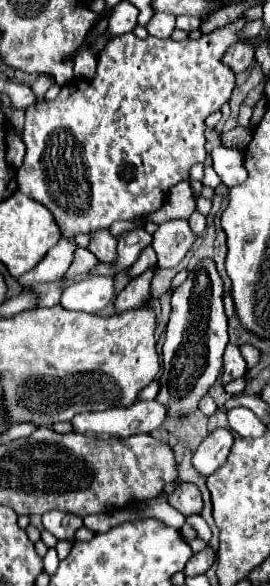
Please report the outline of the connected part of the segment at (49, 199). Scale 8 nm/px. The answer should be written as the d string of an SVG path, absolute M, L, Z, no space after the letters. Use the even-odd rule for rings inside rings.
M240 17L238 21L222 27L222 29L216 29L208 35L202 35L198 41L192 41L192 39L182 39L182 41L174 41L174 39L156 39L156 37L148 37L148 39L138 39L136 35L132 33L126 33L126 35L120 35L120 37L114 37L106 49L98 55L98 71L96 71L96 77L94 79L74 79L70 81L68 85L62 87L60 95L54 99L54 101L44 101L44 103L38 103L38 105L30 105L26 109L26 123L24 123L24 131L22 131L22 141L26 145L26 155L24 155L24 163L20 167L20 173L18 173L18 191L20 191L20 181L22 181L22 193L38 203L42 203L46 209L52 211L56 223L60 225L62 229L62 235L66 239L70 239L72 235L76 233L92 233L96 229L108 229L114 221L136 221L152 211L156 211L158 207L162 207L164 203L164 197L168 193L170 187L174 187L176 183L180 181L186 181L188 179L188 171L192 165L196 163L204 163L206 159L206 149L204 149L204 119L210 115L210 113L216 113L220 111L220 107L230 99L232 95L232 89L234 89L234 73L222 65L222 55L226 53L226 49L236 43L236 41L242 41L238 39L236 31L242 29L246 23L244 23L244 17ZM144 83L150 83L154 85L154 89L140 89L140 85Z

